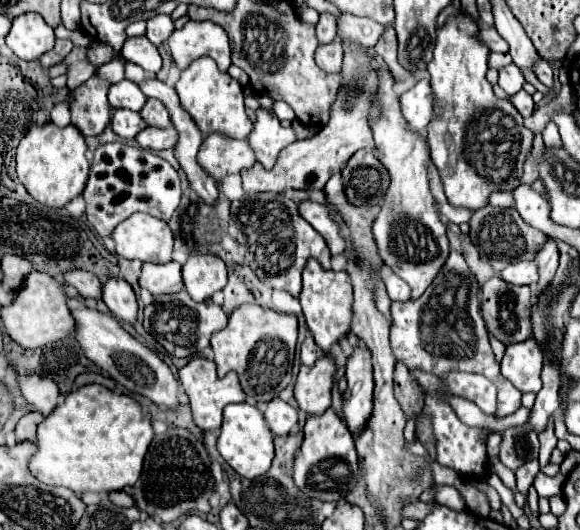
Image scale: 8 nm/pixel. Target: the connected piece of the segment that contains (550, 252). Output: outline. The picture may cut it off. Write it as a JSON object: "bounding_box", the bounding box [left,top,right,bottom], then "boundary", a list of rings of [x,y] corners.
{"bounding_box":[536,239,558,293],"boundary":[[[548,239],[548,243],[544,245],[542,251],[538,251],[536,255],[536,265],[538,265],[538,285],[536,285],[536,293],[542,293],[542,289],[546,289],[546,285],[550,285],[556,267],[558,267],[558,247],[554,245],[552,239]]]}

